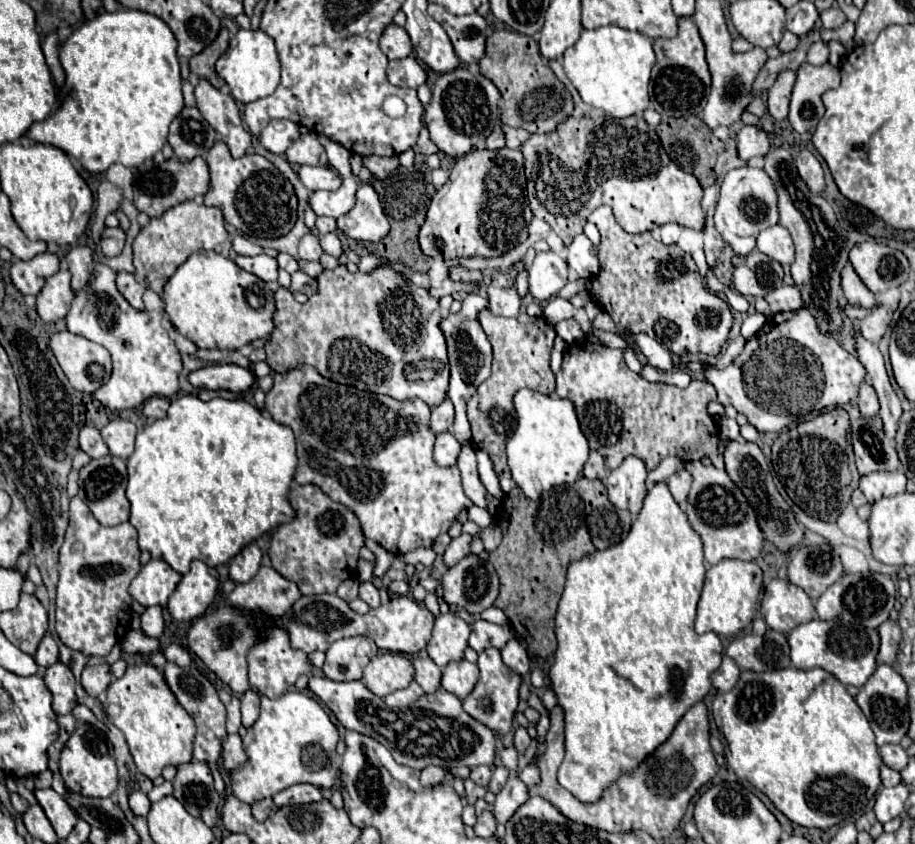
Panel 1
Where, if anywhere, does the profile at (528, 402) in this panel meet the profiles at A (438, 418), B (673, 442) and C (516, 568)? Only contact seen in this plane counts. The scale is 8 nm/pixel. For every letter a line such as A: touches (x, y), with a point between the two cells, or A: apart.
A: apart
B: touches (576, 417)
C: touches (547, 491)

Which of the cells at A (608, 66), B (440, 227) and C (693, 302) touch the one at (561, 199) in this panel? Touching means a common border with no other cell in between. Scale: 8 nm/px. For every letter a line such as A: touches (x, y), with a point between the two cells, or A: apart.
A: touches (620, 117)
B: touches (524, 168)
C: touches (617, 221)

